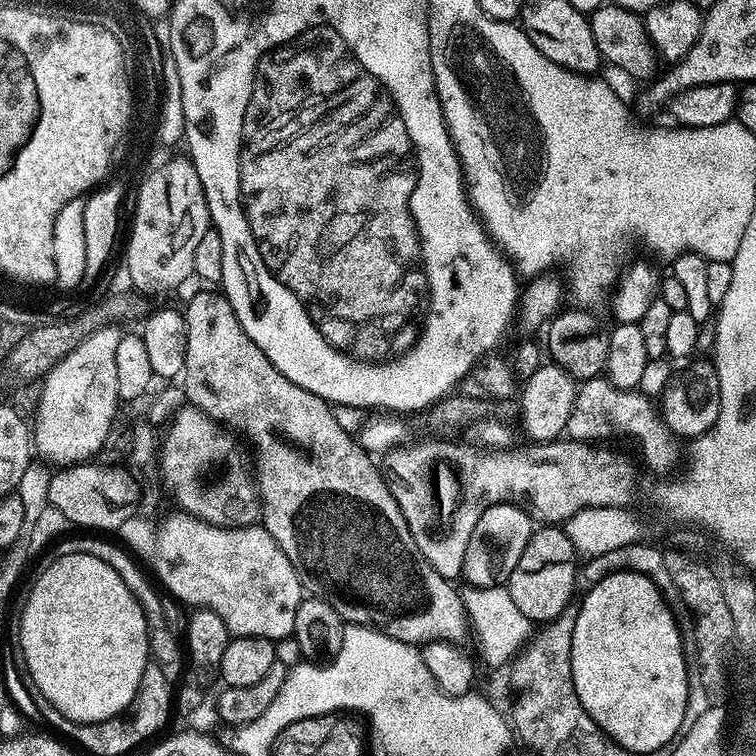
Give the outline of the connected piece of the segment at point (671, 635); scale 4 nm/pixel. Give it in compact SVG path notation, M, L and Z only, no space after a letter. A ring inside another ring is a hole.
M616 572L602 578L601 581L593 583L588 588L589 592L585 594L584 601L578 604L576 621L574 622L574 648L572 661L574 661L574 678L578 682L580 691L578 692L578 702L594 718L595 722L601 725L607 736L614 738L626 750L634 754L651 754L659 748L668 748L681 735L685 727L686 719L684 715L688 712L688 682L690 686L690 660L684 657L684 640L680 637L680 628L676 625L676 620L672 617L672 612L668 609L665 593L662 592L650 577L643 576L642 573L634 572Z

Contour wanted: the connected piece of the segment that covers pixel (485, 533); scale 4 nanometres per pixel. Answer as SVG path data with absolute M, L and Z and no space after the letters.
M509 501L498 503L490 506L489 510L478 518L462 557L462 574L469 585L503 585L513 572L534 531L533 517L527 509L524 511L520 507L522 506Z

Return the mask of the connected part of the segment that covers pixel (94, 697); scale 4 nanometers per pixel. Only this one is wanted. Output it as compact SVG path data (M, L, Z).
M66 554L56 556L53 561L33 582L28 601L20 612L18 631L22 654L34 686L42 690L54 710L79 724L102 722L128 708L142 682L142 670L150 662L148 623L142 606L130 594L130 586L102 558L94 558L94 554Z

